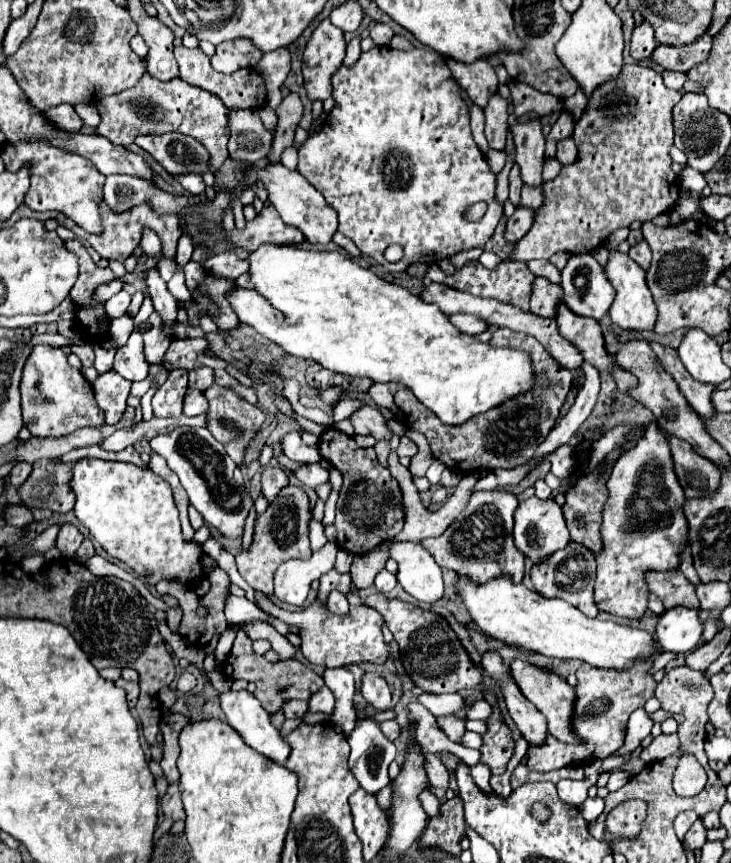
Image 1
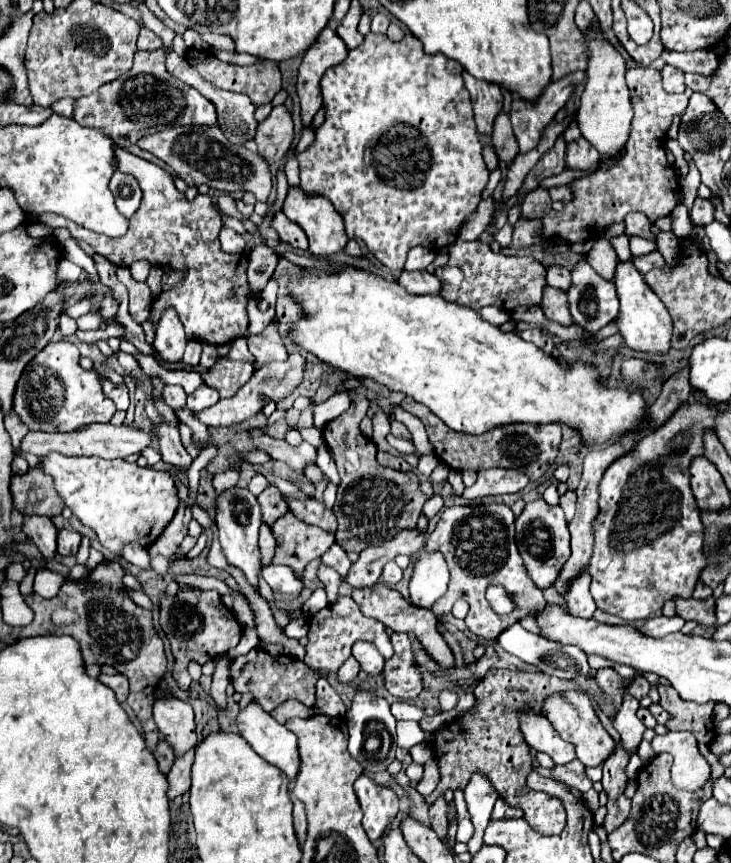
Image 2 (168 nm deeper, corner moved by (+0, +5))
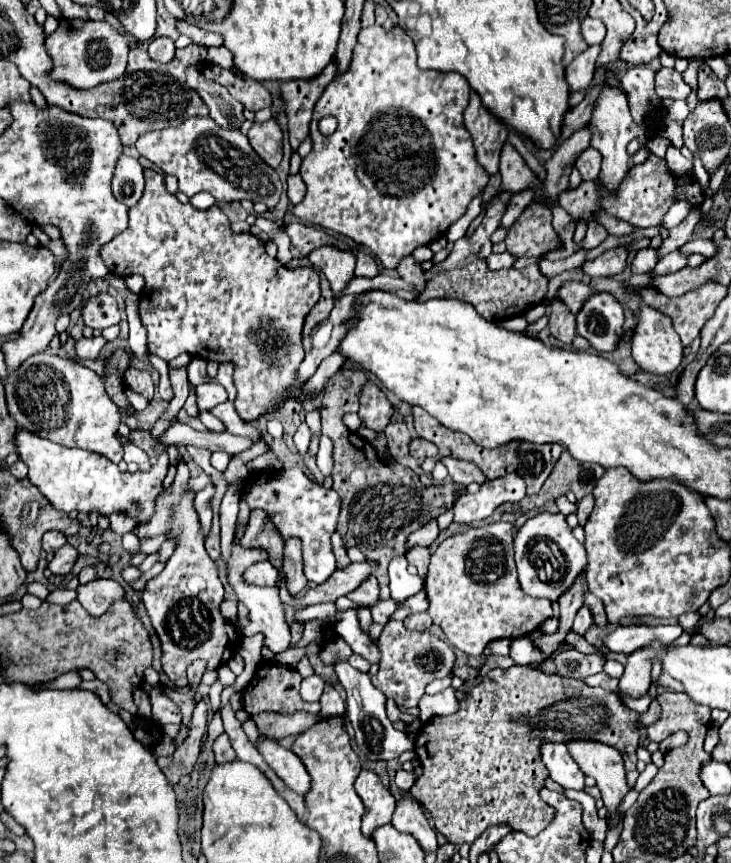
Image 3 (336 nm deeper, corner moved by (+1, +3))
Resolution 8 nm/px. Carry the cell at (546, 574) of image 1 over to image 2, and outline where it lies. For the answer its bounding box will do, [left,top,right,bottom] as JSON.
[567,572,597,618]

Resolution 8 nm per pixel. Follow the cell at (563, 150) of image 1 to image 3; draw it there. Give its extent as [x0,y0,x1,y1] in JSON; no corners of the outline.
[576,148,600,180]

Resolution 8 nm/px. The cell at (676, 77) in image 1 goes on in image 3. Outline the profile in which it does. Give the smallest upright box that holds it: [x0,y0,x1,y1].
[656,68,692,100]

